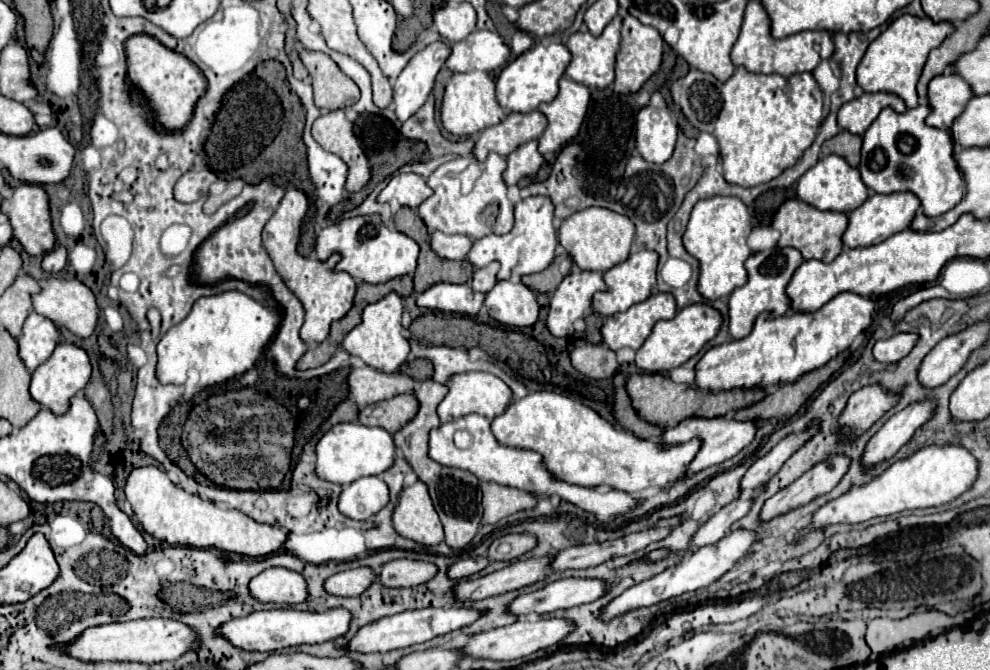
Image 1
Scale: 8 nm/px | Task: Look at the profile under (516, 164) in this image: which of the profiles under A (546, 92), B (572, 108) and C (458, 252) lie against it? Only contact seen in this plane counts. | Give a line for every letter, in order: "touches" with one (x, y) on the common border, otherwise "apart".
A: apart
B: touches (538, 149)
C: apart

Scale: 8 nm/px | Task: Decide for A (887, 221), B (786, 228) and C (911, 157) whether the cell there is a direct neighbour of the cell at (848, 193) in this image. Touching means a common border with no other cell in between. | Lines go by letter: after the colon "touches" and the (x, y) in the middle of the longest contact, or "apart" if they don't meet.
A: touches (859, 205)
B: touches (820, 209)
C: touches (863, 180)

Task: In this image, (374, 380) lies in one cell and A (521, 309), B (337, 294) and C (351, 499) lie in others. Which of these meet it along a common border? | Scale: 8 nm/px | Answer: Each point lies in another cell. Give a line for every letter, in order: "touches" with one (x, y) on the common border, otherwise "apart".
A: apart
B: apart
C: apart

